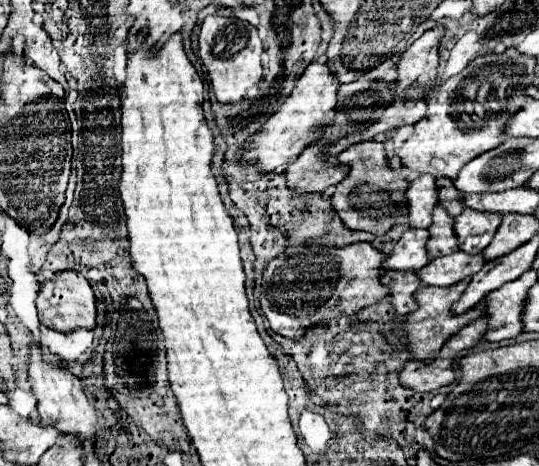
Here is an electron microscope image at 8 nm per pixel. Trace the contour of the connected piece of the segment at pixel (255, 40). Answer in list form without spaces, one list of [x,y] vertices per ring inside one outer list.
[[[205,17],[199,33],[199,57],[207,67],[211,85],[219,103],[237,103],[247,97],[247,91],[261,81],[263,43],[257,29],[237,17]]]

